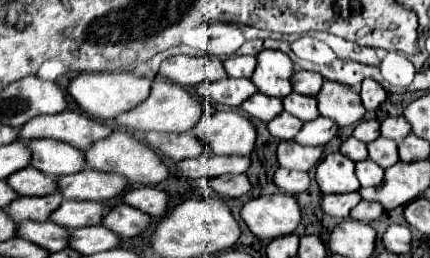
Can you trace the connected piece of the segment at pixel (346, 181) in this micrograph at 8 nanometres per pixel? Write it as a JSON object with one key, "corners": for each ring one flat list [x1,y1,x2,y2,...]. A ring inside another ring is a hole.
{"corners":[[332,153,324,157,324,161,316,169,316,181,322,193,350,193,360,189,356,163,342,153]]}

